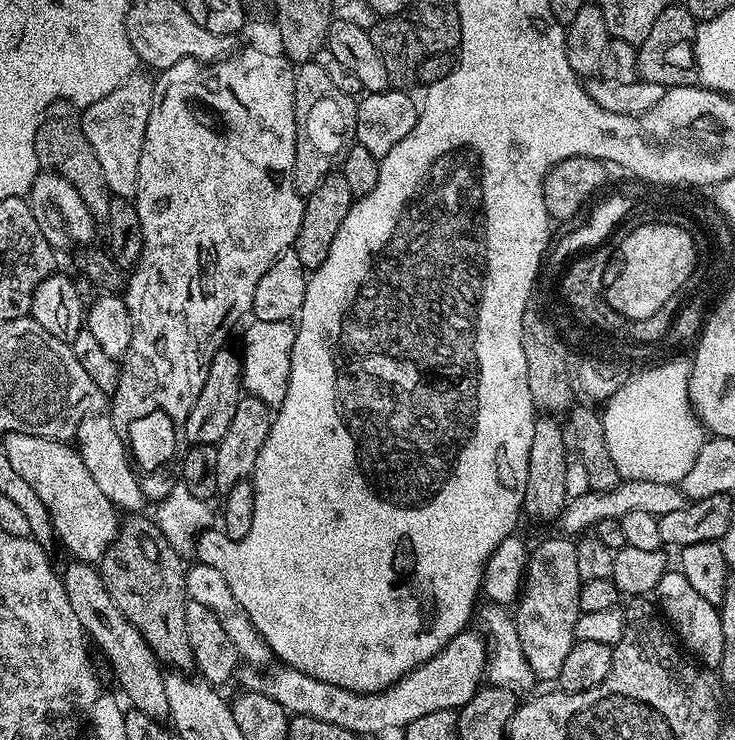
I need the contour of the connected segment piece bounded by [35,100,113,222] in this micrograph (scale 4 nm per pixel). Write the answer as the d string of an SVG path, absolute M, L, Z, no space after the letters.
M54 100L44 108L44 116L36 131L36 153L40 159L41 169L57 172L78 194L82 194L82 202L90 210L90 214L98 222L108 219L108 207L113 195L106 186L106 177L102 174L102 166L98 162L98 154L94 154L94 146L86 138L80 121L81 113L77 105L69 100Z

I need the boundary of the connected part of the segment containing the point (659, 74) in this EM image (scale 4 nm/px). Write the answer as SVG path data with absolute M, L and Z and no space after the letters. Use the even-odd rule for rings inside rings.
M673 2L658 18L654 18L654 26L650 26L650 34L637 47L638 77L646 82L654 82L665 90L696 84L696 30L697 17L686 10L678 2Z

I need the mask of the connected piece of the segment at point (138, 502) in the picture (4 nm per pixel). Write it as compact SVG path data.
M97 414L82 418L74 437L82 462L86 462L86 470L90 470L90 478L98 482L98 490L106 494L125 513L136 514L146 504L146 497L140 479L130 459L130 453L121 429L114 426L111 415Z

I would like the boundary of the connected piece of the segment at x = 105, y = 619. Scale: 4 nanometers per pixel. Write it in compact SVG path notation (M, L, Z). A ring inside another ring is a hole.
M75 558L67 562L69 564L62 568L66 598L70 598L70 607L74 609L74 614L78 614L78 622L84 627L91 643L95 647L97 644L104 651L121 690L128 695L128 700L132 703L129 705L137 712L150 714L150 718L167 721L169 717L165 673L160 672L160 660L144 640L144 635L129 622L122 610L118 610L118 606L114 606L114 598L110 598L110 590L106 590L106 582L102 582L99 567Z

